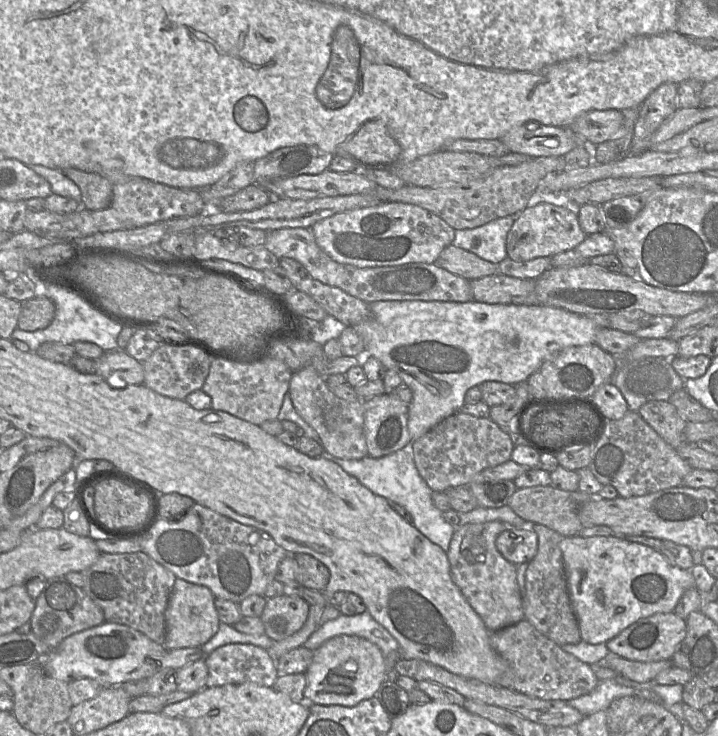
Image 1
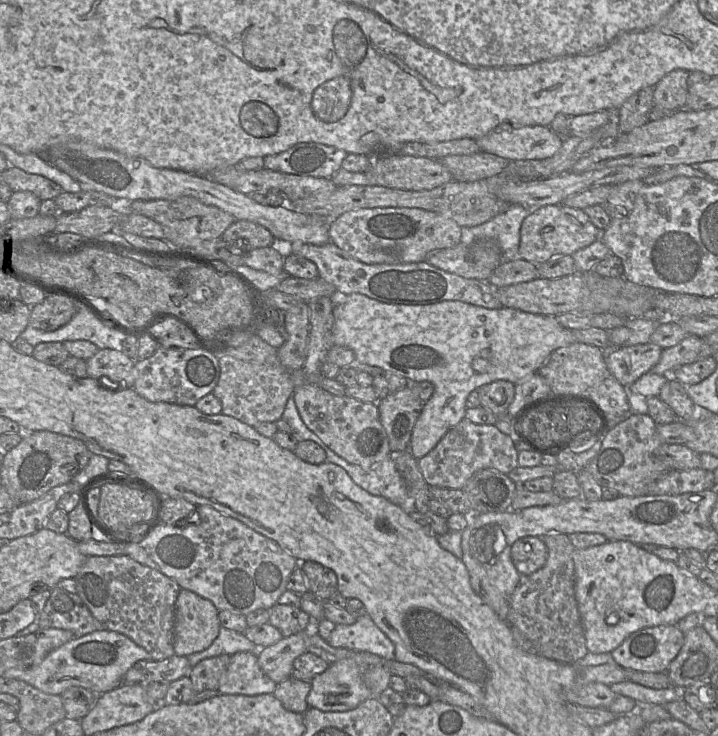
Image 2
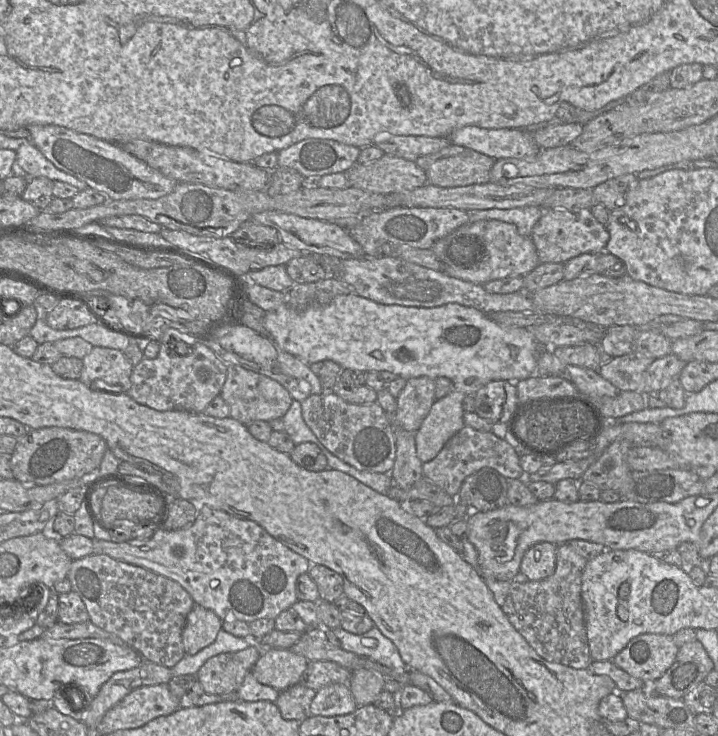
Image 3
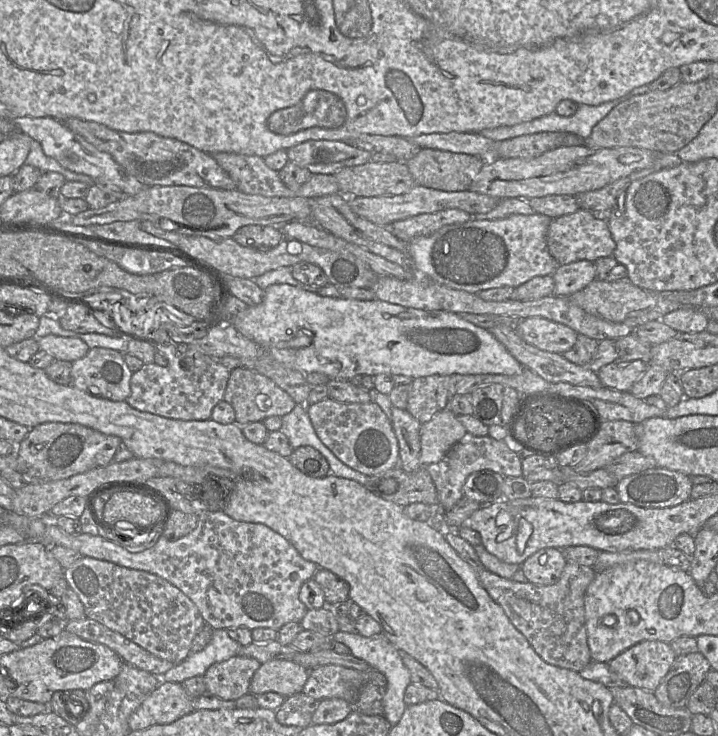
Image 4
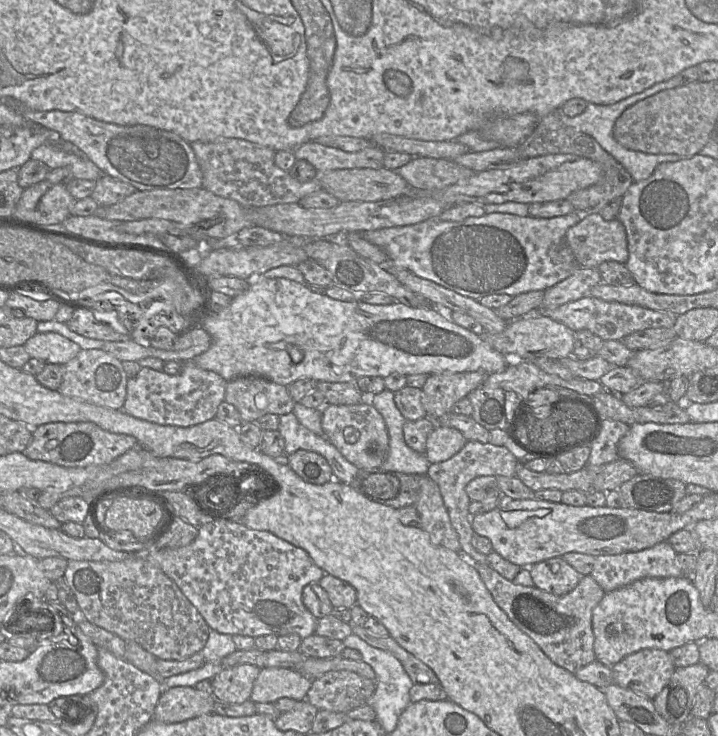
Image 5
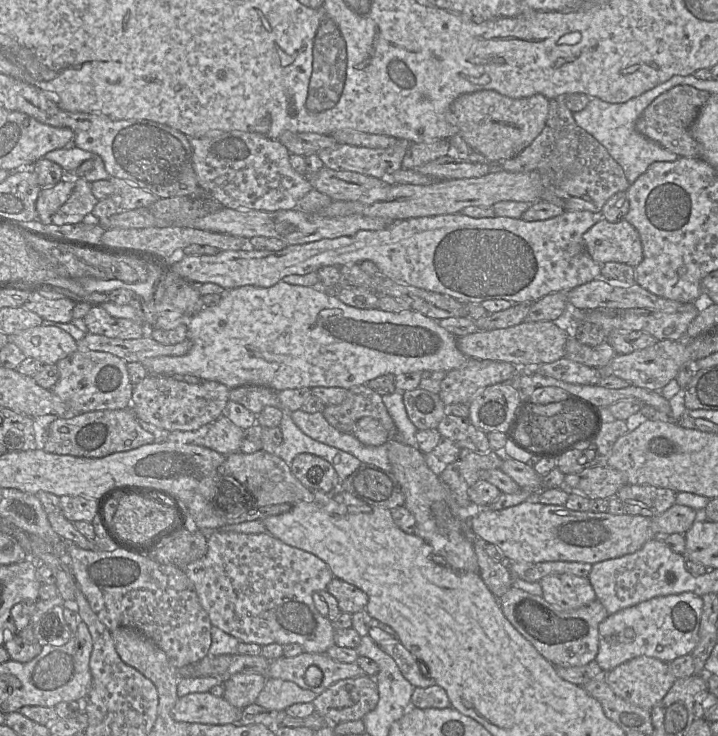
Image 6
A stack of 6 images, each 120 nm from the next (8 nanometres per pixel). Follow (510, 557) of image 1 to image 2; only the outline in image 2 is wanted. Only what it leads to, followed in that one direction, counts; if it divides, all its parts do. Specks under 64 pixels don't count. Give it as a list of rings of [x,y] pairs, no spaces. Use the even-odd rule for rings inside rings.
[[[527,536],[511,546],[512,563],[520,574],[529,576],[542,568],[547,561],[548,551],[542,538]]]

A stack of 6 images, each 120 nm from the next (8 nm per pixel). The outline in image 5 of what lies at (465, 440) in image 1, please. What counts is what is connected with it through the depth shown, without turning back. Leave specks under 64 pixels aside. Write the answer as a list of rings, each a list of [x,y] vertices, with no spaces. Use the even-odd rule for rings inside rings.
[[[467,441],[465,446],[450,459],[431,464],[427,475],[439,486],[444,505],[448,511],[450,521],[459,536],[462,550],[471,559],[480,564],[488,564],[487,555],[477,551],[472,538],[474,531],[469,513],[470,498],[466,493],[467,484],[479,476],[516,476],[519,459],[516,458],[504,445],[496,446],[491,443],[480,443],[477,441]]]

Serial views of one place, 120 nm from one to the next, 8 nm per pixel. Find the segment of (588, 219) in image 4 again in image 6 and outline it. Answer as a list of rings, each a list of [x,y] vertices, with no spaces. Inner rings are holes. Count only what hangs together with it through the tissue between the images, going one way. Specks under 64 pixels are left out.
[[[625,219],[609,222],[599,220],[583,235],[586,251],[599,263],[625,263],[638,266],[643,259],[642,243],[637,230]]]

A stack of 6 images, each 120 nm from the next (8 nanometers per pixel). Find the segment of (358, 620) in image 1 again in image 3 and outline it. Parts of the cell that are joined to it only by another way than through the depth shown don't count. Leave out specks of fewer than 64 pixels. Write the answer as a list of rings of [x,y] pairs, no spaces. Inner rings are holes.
[[[374,626],[364,634],[353,634],[342,628],[333,629],[341,648],[359,656],[365,656],[396,671],[406,671],[398,649]]]

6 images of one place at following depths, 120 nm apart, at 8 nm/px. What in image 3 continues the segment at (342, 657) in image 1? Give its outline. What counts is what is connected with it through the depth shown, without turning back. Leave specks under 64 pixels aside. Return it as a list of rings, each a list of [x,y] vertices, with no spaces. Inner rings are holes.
[[[334,683],[316,691],[310,705],[313,716],[346,715],[357,709],[349,684]]]

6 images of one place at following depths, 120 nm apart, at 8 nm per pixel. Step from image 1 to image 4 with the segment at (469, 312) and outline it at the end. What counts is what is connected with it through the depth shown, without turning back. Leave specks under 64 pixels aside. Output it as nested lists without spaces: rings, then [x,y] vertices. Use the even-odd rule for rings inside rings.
[[[273,284],[264,290],[263,301],[248,306],[231,322],[242,335],[268,347],[276,360],[303,373],[320,372],[330,380],[347,380],[359,374],[397,374],[412,377],[430,375],[500,374],[513,376],[523,370],[522,364],[488,329],[478,327],[460,314],[442,310],[422,310],[386,301],[324,297],[289,284]],[[309,333],[312,342],[299,349],[281,348],[282,342]],[[449,408],[437,412],[420,429],[422,467],[439,462],[465,434],[466,428]]]

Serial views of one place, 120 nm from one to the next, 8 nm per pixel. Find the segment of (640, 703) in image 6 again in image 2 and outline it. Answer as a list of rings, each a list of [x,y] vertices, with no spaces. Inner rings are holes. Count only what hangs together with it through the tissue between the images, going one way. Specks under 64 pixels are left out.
[[[676,625],[643,628],[611,652],[611,661],[626,670],[667,673],[683,642],[684,634]]]

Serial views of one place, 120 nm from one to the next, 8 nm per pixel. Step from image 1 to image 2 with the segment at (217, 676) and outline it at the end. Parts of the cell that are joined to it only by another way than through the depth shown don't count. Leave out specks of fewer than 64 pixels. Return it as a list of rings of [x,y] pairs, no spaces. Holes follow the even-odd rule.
[[[237,652],[230,655],[226,674],[217,690],[219,694],[253,696],[273,694],[276,685],[261,670],[256,653]]]

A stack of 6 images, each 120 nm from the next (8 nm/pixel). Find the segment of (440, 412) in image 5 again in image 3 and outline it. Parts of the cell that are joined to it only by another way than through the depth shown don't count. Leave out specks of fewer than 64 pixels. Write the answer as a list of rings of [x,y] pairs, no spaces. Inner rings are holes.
[[[427,376],[408,379],[396,398],[397,424],[404,430],[415,433],[435,401],[435,379]]]

